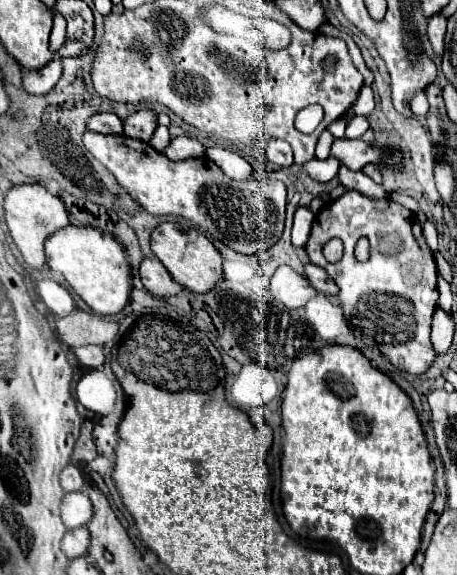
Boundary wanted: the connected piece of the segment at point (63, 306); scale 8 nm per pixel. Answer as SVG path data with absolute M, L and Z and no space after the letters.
M39 280L35 282L37 286L37 296L39 300L47 306L47 310L55 316L67 316L69 312L75 310L75 302L71 298L71 294L59 286L53 280Z

